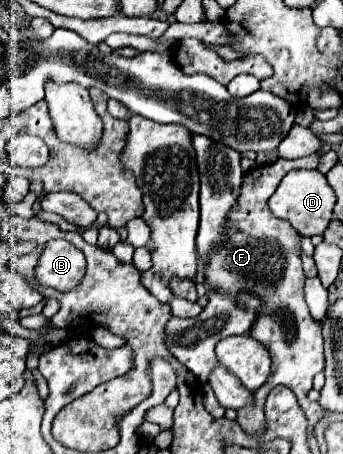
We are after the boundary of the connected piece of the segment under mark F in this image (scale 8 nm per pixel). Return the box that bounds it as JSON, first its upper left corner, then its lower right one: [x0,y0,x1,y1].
[205,155,325,431]

